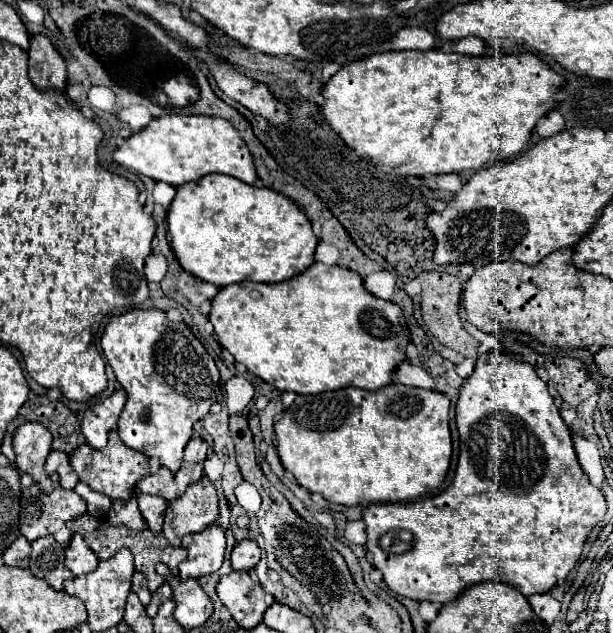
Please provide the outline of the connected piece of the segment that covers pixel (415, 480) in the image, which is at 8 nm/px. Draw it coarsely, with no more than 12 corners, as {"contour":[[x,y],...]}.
{"contour":[[298,395],[274,425],[298,485],[350,507],[438,489],[446,395]]}

